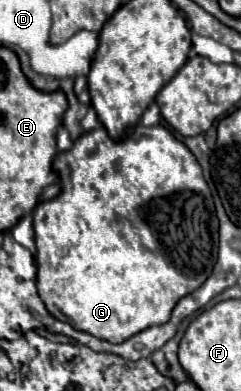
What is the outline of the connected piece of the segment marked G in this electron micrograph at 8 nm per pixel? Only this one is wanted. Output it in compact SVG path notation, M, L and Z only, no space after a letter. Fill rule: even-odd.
M136 125L132 137L126 141L120 141L120 143L112 141L104 127L96 127L92 131L82 133L68 151L60 153L54 161L54 169L60 173L62 191L58 197L40 203L34 209L36 287L38 287L38 295L40 295L42 303L46 305L48 313L60 321L70 323L78 331L86 331L86 333L90 333L98 339L106 339L110 343L122 343L152 325L166 323L170 319L174 305L182 297L196 291L210 277L212 267L218 257L218 217L216 217L216 209L214 209L214 199L212 199L212 191L202 175L202 167L198 165L192 151L162 125L154 125L154 127ZM68 153L74 155L74 159L76 159L74 163L66 163Z

